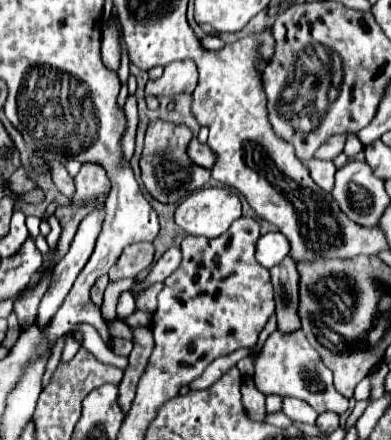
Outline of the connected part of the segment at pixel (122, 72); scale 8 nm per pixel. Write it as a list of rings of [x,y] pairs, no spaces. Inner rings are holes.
[[[124,42],[121,50],[121,62],[119,69],[117,70],[117,74],[119,76],[121,84],[127,84],[128,77],[129,77],[129,64],[130,60],[128,57],[128,50],[127,45]]]

